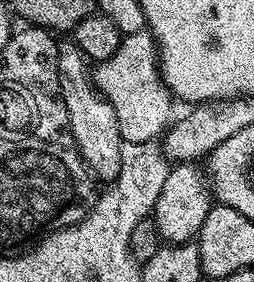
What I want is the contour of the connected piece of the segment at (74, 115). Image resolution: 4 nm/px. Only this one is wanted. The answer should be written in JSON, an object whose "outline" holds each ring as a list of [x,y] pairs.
{"outline":[[[73,41],[58,43],[58,80],[64,109],[68,113],[70,132],[91,176],[98,181],[103,179],[106,185],[113,183],[120,173],[120,153],[124,142],[120,121],[116,121],[116,109],[112,109],[94,83],[91,60]]]}

